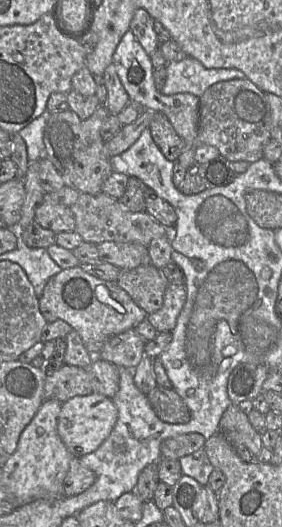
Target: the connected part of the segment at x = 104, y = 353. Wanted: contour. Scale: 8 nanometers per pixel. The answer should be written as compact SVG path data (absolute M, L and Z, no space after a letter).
M134 328L109 338L98 353L98 358L120 368L133 370L145 356L147 341Z

